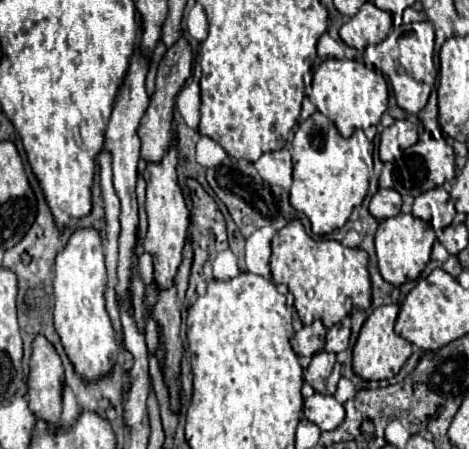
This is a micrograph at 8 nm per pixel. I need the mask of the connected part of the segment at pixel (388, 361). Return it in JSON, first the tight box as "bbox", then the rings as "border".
{"bbox":[353,305,411,381],"border":[[[383,305],[383,307],[377,307],[367,317],[367,321],[363,323],[363,327],[359,331],[359,337],[357,337],[357,343],[353,347],[353,371],[355,371],[357,377],[361,377],[365,381],[391,379],[391,377],[395,377],[401,371],[405,361],[409,359],[411,343],[407,339],[399,337],[393,331],[397,313],[399,313],[397,305]]]}

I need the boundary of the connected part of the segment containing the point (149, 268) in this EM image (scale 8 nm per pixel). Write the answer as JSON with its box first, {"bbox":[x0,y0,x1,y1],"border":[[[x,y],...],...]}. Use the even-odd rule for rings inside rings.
{"bbox":[139,253,153,285],"border":[[[143,253],[143,255],[139,257],[139,269],[141,269],[143,281],[149,285],[151,279],[153,279],[153,259],[151,259],[149,253]]]}

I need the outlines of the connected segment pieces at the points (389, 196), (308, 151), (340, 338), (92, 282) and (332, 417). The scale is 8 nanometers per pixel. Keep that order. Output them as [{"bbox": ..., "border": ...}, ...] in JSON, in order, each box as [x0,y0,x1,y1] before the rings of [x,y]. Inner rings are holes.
[{"bbox":[369,189,401,221],"border":[[[379,189],[369,203],[369,211],[377,221],[383,221],[397,215],[401,211],[401,203],[401,195],[395,189]]]},{"bbox":[291,111,373,235],"border":[[[319,111],[309,119],[299,123],[293,143],[293,185],[291,185],[291,205],[303,211],[315,235],[325,235],[341,229],[353,207],[365,199],[369,189],[369,177],[373,173],[373,143],[357,129],[351,137],[341,137],[337,127]]]},{"bbox":[325,317,351,353],"border":[[[345,317],[341,323],[335,327],[327,329],[327,341],[325,341],[325,351],[329,353],[341,353],[349,347],[349,333],[351,333],[351,319]]]},{"bbox":[53,229,119,379],"border":[[[77,229],[63,251],[55,257],[53,267],[53,299],[55,299],[55,329],[63,341],[75,371],[83,379],[99,379],[107,375],[119,353],[117,337],[105,309],[105,261],[103,237],[97,229]]]},{"bbox":[303,393,345,431],"border":[[[315,393],[313,397],[305,399],[303,411],[309,421],[313,421],[321,427],[321,431],[333,431],[345,419],[343,405],[335,397],[321,395],[321,393]]]}]

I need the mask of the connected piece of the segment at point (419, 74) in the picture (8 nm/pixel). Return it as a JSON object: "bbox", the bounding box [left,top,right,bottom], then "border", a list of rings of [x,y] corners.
{"bbox":[365,21,438,113],"border":[[[421,21],[401,25],[393,29],[385,41],[365,48],[366,66],[383,73],[389,79],[397,105],[407,113],[419,113],[427,105],[429,93],[435,88],[438,70],[433,63],[433,39],[435,39],[433,25],[429,21]]]}

